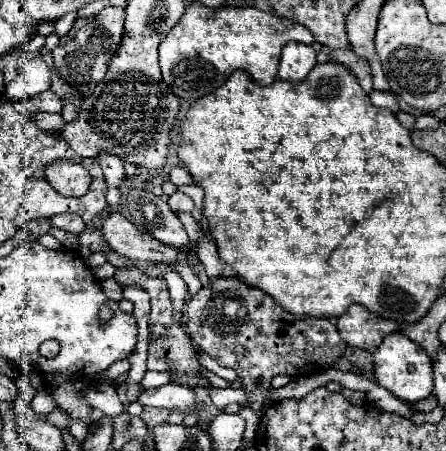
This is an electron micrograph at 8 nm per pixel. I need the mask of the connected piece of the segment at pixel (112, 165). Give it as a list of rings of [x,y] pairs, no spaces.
[[[100,154],[96,158],[96,162],[100,164],[100,168],[104,172],[104,178],[106,178],[106,184],[108,184],[108,204],[114,206],[120,200],[120,184],[126,178],[124,164],[122,164],[120,158],[108,156],[108,154]]]

